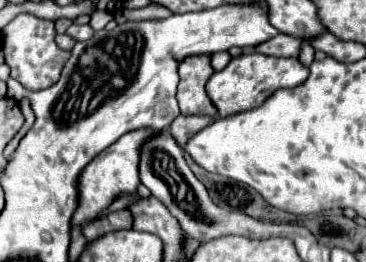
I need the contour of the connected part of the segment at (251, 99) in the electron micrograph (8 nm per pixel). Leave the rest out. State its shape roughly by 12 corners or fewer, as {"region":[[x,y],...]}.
{"region":[[243,52],[207,94],[221,116],[261,106],[309,76],[297,58]]}

